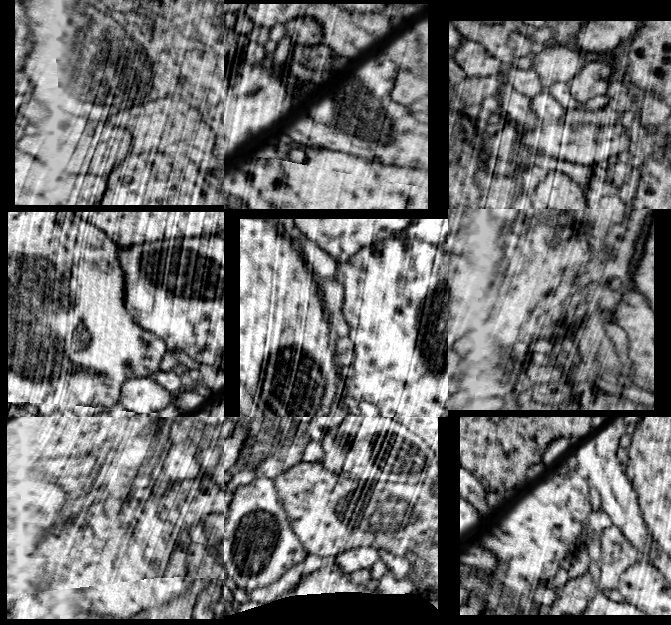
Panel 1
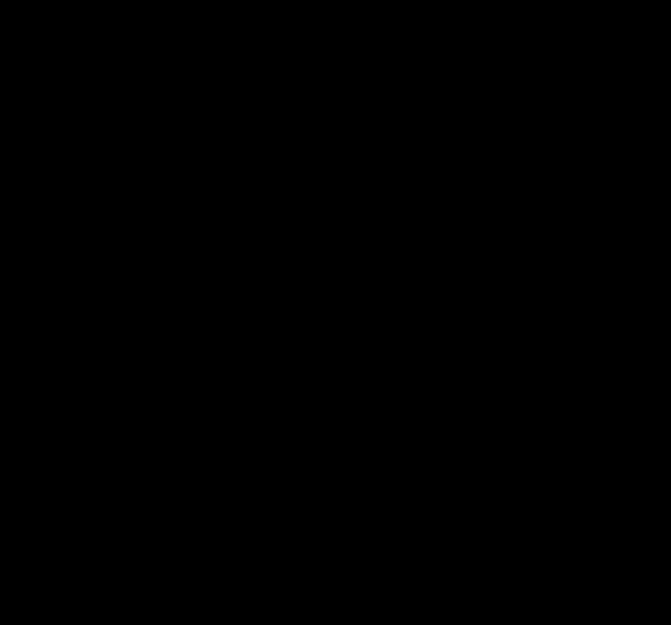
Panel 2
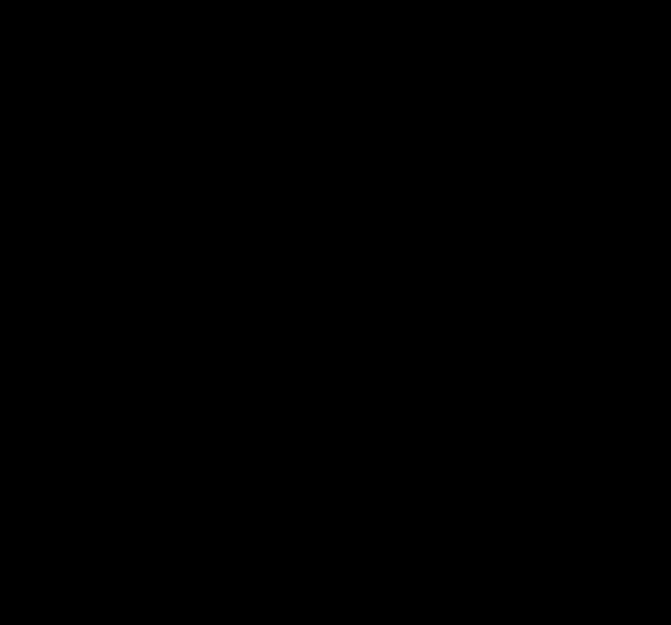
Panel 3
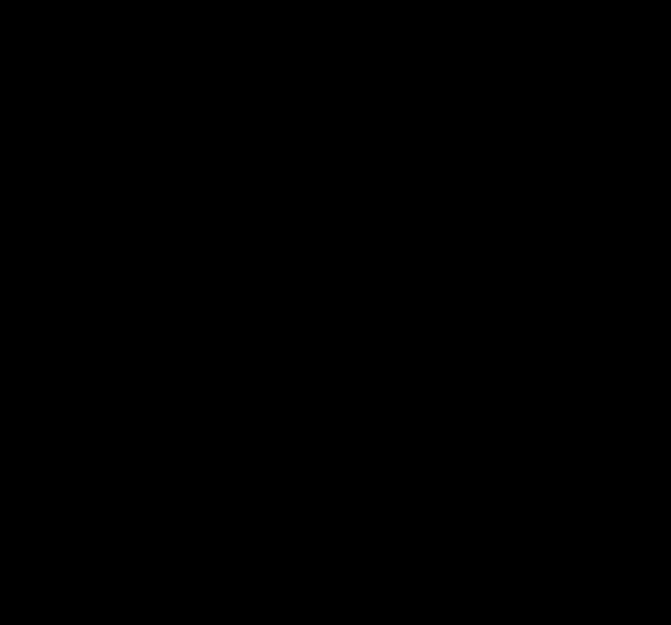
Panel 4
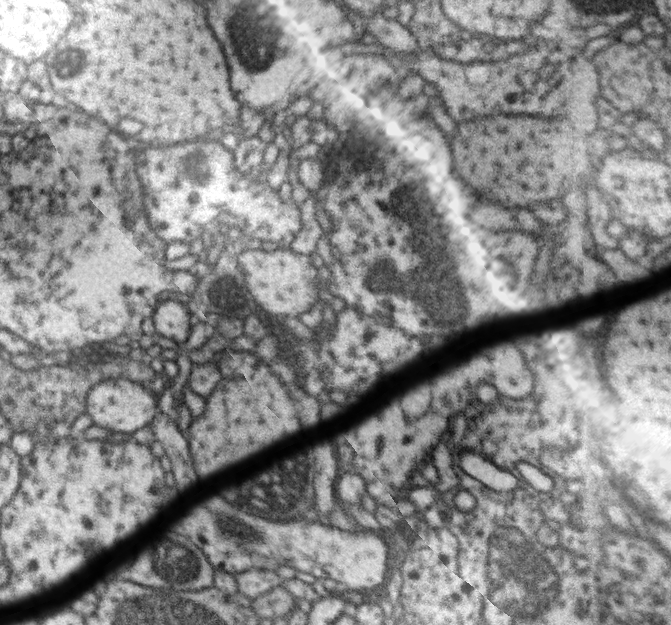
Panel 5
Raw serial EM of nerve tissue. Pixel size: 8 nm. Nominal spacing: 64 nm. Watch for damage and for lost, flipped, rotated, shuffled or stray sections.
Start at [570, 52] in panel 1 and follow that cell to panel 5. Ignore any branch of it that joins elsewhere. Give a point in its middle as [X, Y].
[325, 610]

